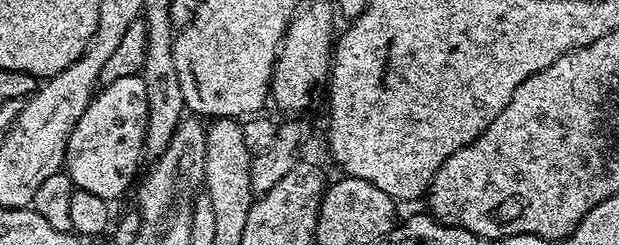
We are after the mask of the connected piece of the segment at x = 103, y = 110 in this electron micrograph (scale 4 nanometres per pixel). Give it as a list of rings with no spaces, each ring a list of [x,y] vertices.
[[[141,75],[116,78],[94,96],[80,122],[76,122],[66,147],[64,170],[75,188],[100,194],[100,198],[111,202],[124,195],[130,183],[132,188],[139,175],[138,163],[144,160],[147,114],[148,90],[144,90]]]

